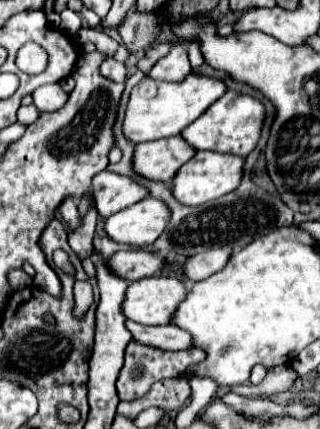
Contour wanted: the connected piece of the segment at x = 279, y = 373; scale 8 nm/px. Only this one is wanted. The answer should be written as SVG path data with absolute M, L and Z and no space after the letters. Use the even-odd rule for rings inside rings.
M281 365L269 369L260 385L237 385L231 391L243 397L271 397L289 390L296 379L297 374L290 365Z

